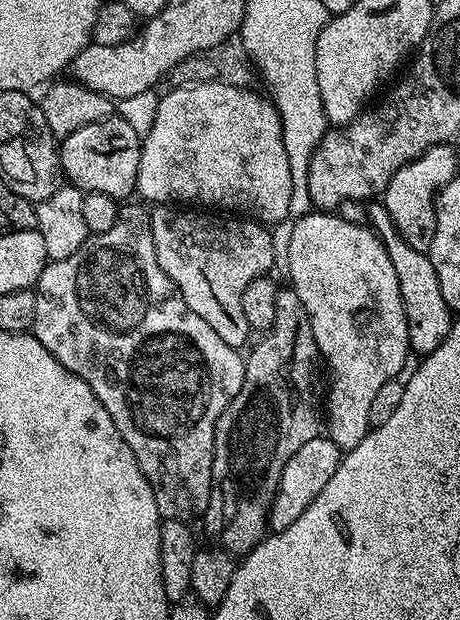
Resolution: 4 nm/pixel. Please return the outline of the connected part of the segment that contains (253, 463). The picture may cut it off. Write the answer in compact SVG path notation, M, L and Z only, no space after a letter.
M280 289L276 293L276 321L272 321L270 330L261 336L262 339L254 348L249 348L250 356L245 356L244 362L244 381L240 385L240 393L236 393L236 397L232 397L232 401L224 409L224 413L220 413L220 417L216 421L216 429L214 430L214 452L212 453L212 481L210 482L210 500L206 506L204 522L206 522L206 531L215 539L217 546L223 551L229 551L235 557L241 557L249 553L257 543L262 542L268 534L268 520L270 517L270 506L274 500L274 494L278 491L278 482L284 473L284 465L288 465L288 457L292 457L292 453L296 453L296 449L300 449L300 445L304 445L307 441L319 438L320 435L320 391L318 395L318 367L314 362L319 362L320 356L318 346L314 340L312 333L312 325L310 324L310 315L304 309L304 305L300 301L300 297L293 289Z

